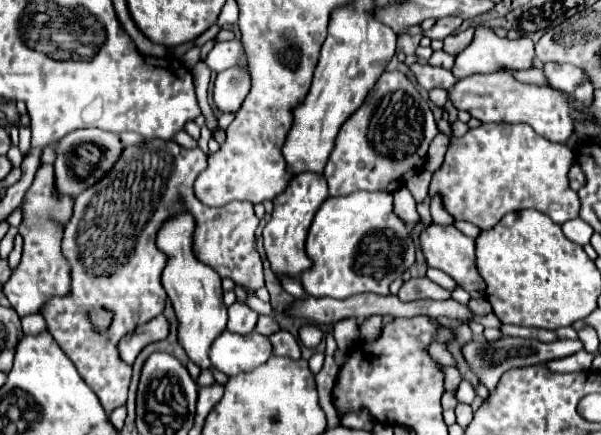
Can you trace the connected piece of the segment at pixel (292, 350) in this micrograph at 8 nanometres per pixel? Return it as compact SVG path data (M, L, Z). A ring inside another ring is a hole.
M277 331L269 337L271 345L273 345L273 355L277 357L289 357L289 359L301 359L301 347L297 343L297 339L289 333L289 331Z

